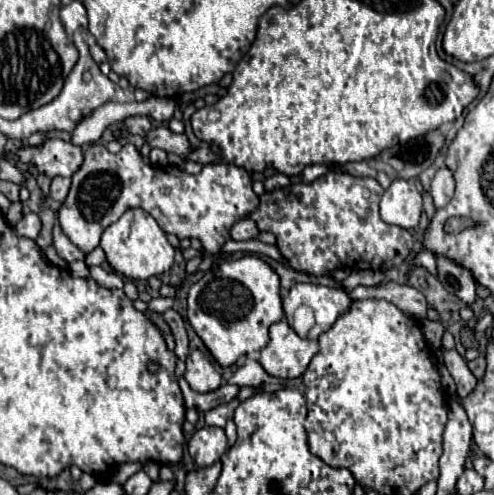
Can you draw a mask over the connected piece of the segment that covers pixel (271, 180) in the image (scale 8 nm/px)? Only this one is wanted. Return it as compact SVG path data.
M275 173L264 180L264 187L266 191L273 191L279 188L287 188L290 185L290 179L284 174Z

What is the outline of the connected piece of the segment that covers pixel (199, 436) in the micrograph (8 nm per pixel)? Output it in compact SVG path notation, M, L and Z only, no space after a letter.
M205 426L197 430L191 436L187 450L199 468L219 462L219 458L227 452L227 438L225 438L223 428Z

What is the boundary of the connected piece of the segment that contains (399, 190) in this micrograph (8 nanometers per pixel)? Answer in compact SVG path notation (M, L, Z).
M393 180L381 198L381 218L387 224L415 228L419 224L423 202L421 194L409 180Z

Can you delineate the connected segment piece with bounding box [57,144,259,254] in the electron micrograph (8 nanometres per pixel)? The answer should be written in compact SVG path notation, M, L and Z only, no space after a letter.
M89 144L83 156L85 160L73 174L71 190L57 212L57 220L67 238L85 254L99 246L103 230L117 222L129 208L151 210L167 234L175 234L179 240L199 238L203 250L215 254L231 240L231 226L259 206L259 196L251 188L251 174L223 162L219 166L203 166L199 174L187 174L177 166L159 168L145 164L133 144L125 144L117 154L111 154L103 144Z

